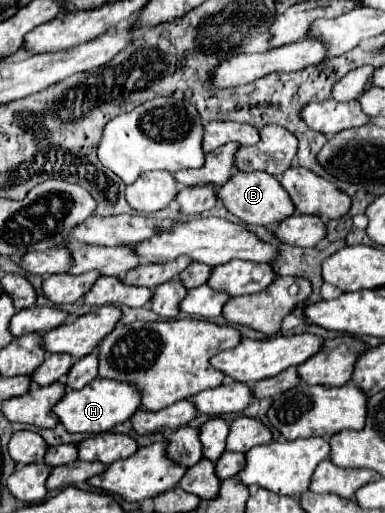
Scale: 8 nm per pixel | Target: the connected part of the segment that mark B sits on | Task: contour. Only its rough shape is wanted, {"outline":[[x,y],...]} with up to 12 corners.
{"outline":[[234,172],[216,196],[246,224],[276,226],[294,204],[270,174]]}

